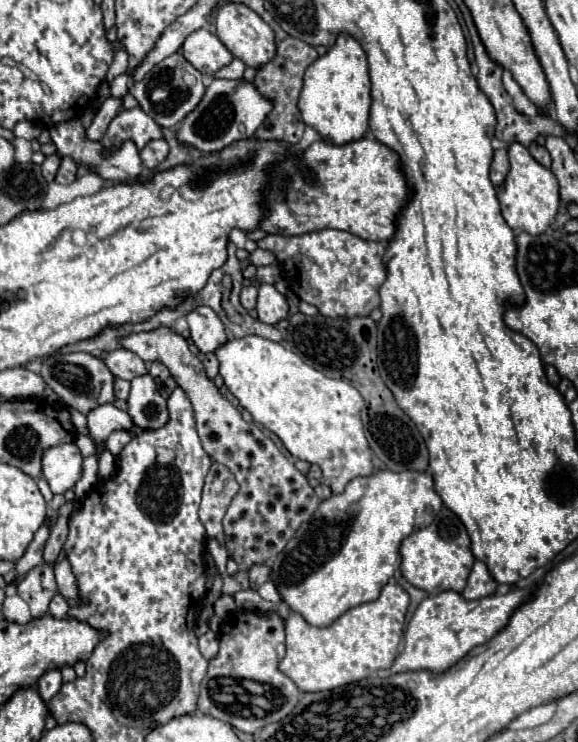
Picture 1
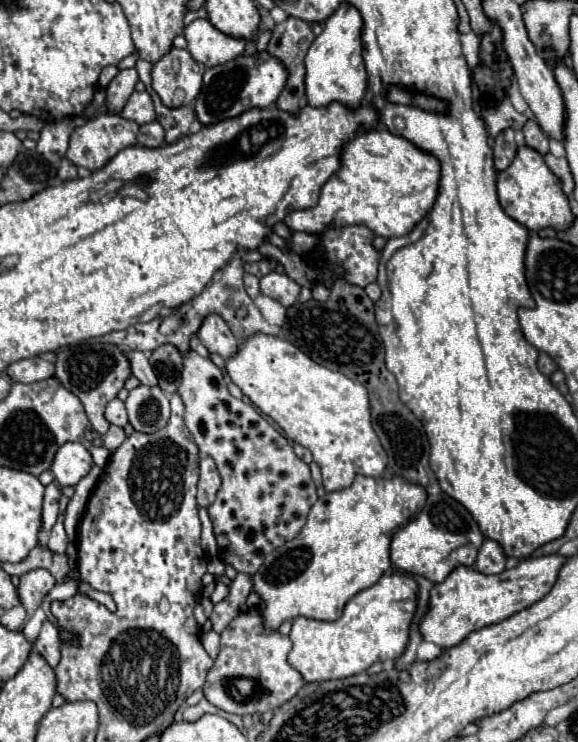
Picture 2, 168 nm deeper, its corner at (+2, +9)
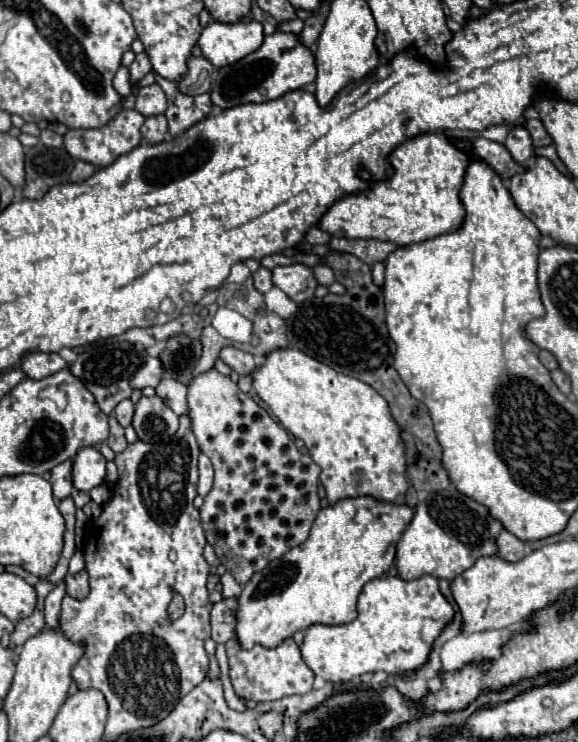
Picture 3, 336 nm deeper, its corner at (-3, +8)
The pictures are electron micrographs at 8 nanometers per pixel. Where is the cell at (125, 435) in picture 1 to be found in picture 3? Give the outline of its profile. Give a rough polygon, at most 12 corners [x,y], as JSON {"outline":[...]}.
{"outline":[[110,415],[108,447],[114,453],[126,449],[124,427]]}

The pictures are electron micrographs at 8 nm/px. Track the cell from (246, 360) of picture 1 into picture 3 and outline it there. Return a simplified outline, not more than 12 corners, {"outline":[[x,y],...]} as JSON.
{"outline":[[278,347],[252,389],[332,503],[400,501],[406,459],[368,383]]}

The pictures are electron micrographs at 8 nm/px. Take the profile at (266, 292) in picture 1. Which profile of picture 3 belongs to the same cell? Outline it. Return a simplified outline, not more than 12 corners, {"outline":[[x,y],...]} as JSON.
{"outline":[[306,265],[274,267],[272,281],[296,303],[318,285]]}

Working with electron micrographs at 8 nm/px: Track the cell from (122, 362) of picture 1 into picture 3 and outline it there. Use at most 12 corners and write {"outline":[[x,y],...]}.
{"outline":[[164,377],[156,395],[176,415],[188,413],[186,385]]}

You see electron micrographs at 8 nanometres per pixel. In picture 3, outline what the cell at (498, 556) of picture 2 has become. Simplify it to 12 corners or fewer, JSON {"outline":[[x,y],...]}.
{"outline":[[502,531],[496,557],[516,563],[524,557],[524,543]]}

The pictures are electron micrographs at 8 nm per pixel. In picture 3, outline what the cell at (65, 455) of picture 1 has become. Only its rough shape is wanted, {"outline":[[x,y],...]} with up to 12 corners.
{"outline":[[82,447],[72,461],[72,483],[88,493],[106,479],[106,459]]}

